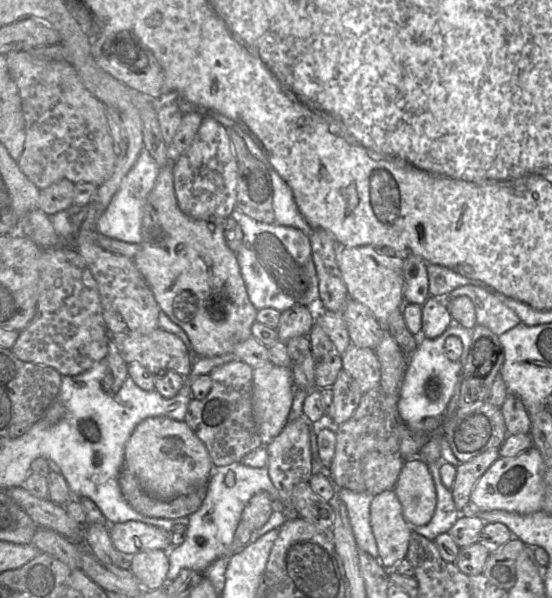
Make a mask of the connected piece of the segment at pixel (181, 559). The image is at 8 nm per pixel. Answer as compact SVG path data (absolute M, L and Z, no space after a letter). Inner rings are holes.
M241 463L214 468L207 483L207 495L201 507L189 518L185 542L179 547L171 548L168 552L170 562L168 582L174 581L184 569L203 573L216 559L226 555L231 557L231 545L241 521L242 512L249 500L260 492L268 493L273 501L282 502L269 477L267 468L252 468ZM230 472L234 473L235 484L227 487L225 477Z

